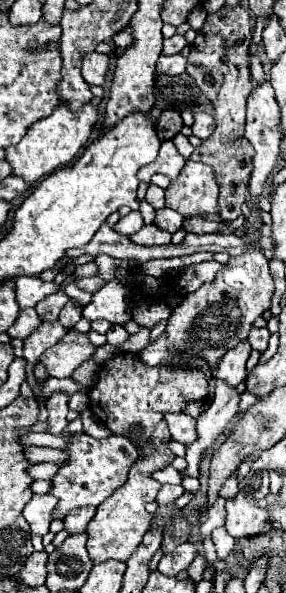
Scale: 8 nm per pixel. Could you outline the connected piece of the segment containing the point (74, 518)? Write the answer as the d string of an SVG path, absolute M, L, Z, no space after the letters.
M81 506L77 510L71 510L67 516L65 516L65 528L71 532L71 534L79 534L79 532L85 532L89 520L93 518L95 514L95 508L93 506Z

